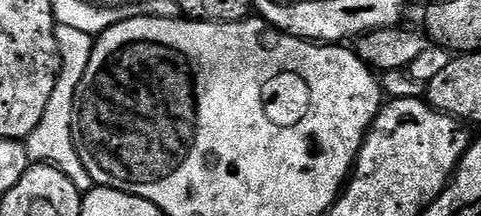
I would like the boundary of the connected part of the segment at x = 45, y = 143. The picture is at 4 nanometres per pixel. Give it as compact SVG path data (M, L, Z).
M56 25L56 44L60 54L58 81L54 81L54 93L50 93L50 102L46 105L46 113L42 113L42 121L38 121L34 133L30 133L28 138L23 140L23 144L33 164L48 163L58 168L62 173L66 173L66 177L70 177L70 181L74 181L81 193L87 193L94 184L74 145L74 97L78 93L78 85L82 85L82 77L86 77L86 65L90 65L96 39L90 33L82 33L79 29Z

